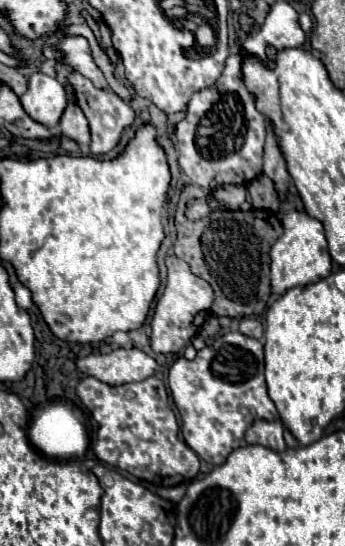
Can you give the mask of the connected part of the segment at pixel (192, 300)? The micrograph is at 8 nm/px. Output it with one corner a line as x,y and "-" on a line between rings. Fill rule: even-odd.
168,256
166,258
166,266
168,266
168,282
166,282
166,290
160,296
156,310
154,310
154,318
152,318
152,350
154,352
180,352
182,348
186,348
190,344
190,340
194,338
194,334
200,330
200,326
204,324
210,306
214,302
214,292
212,286
208,282
204,282
202,278
194,276
190,272
190,266
176,258
176,256

